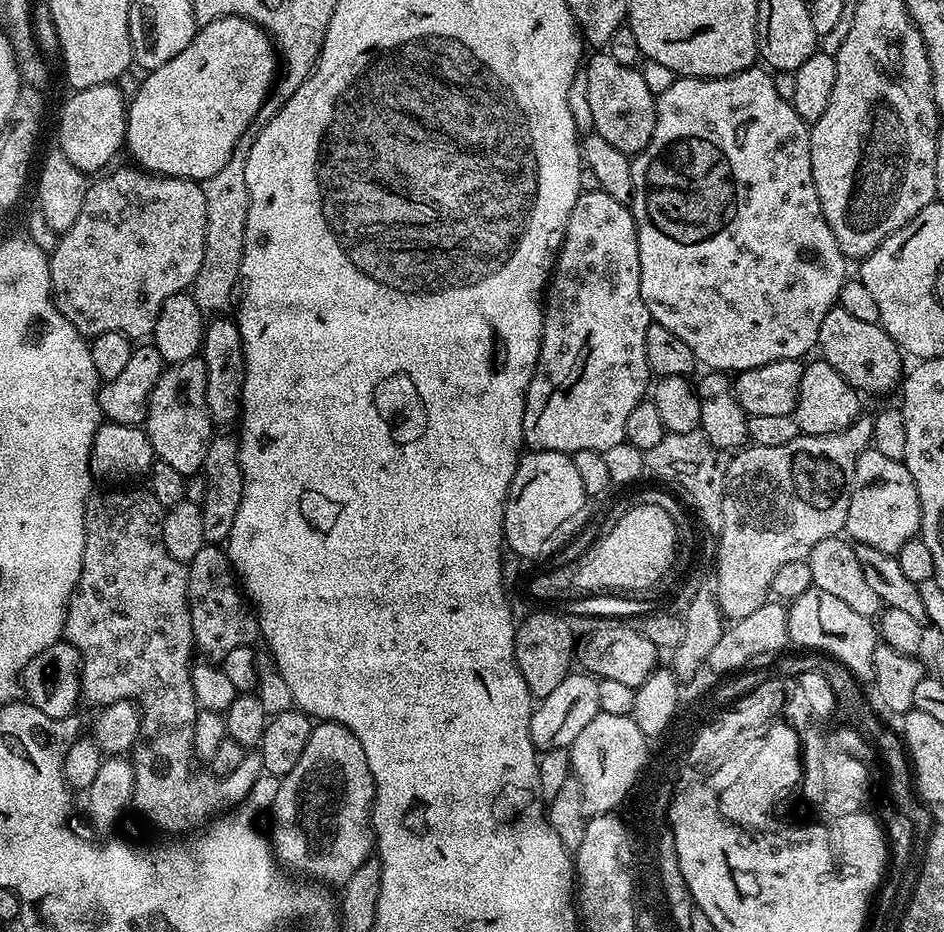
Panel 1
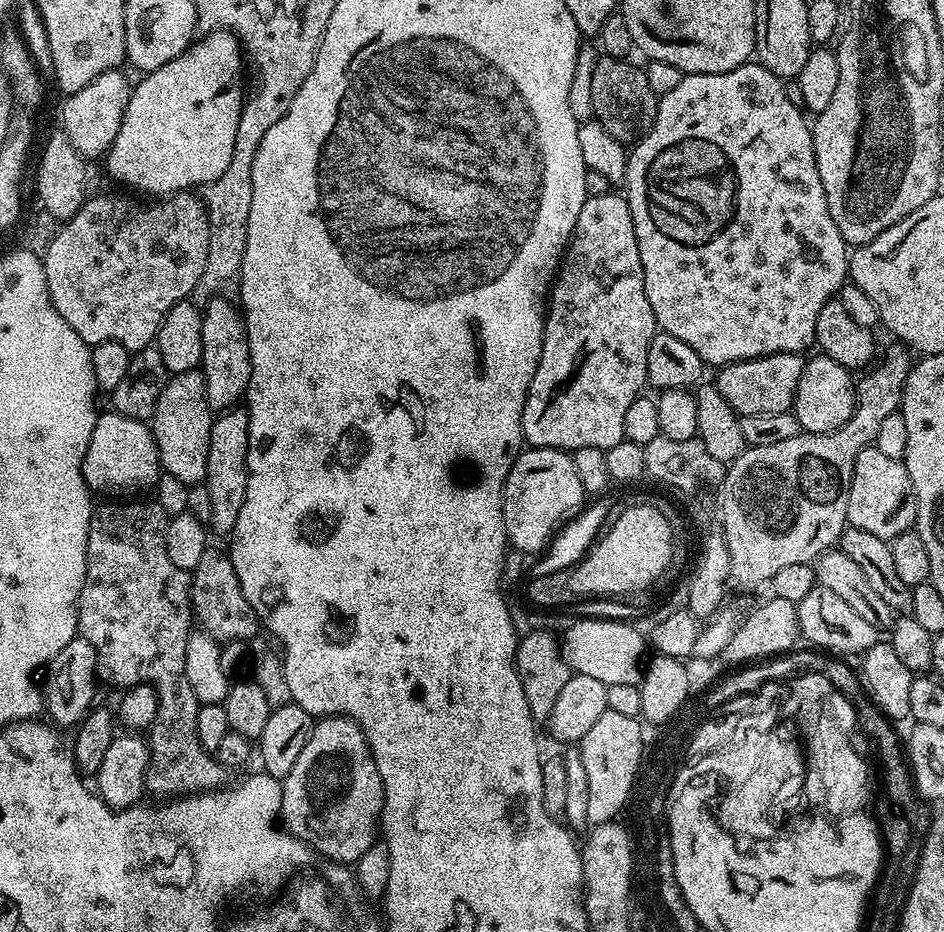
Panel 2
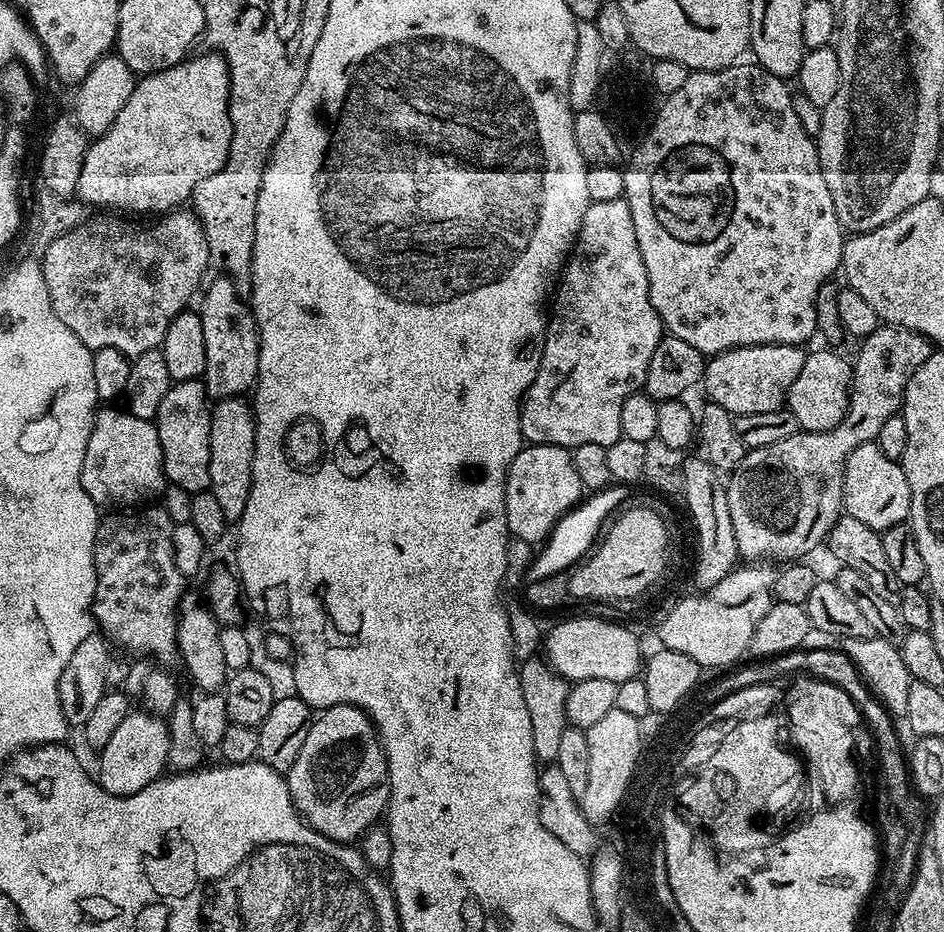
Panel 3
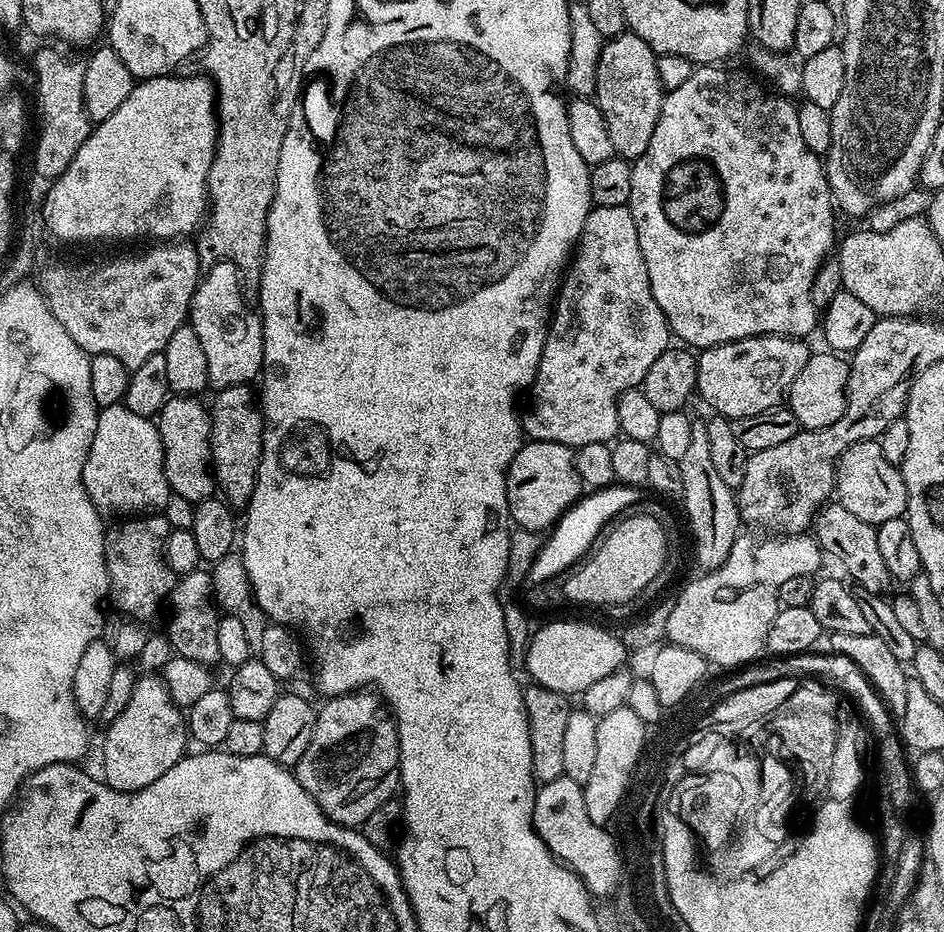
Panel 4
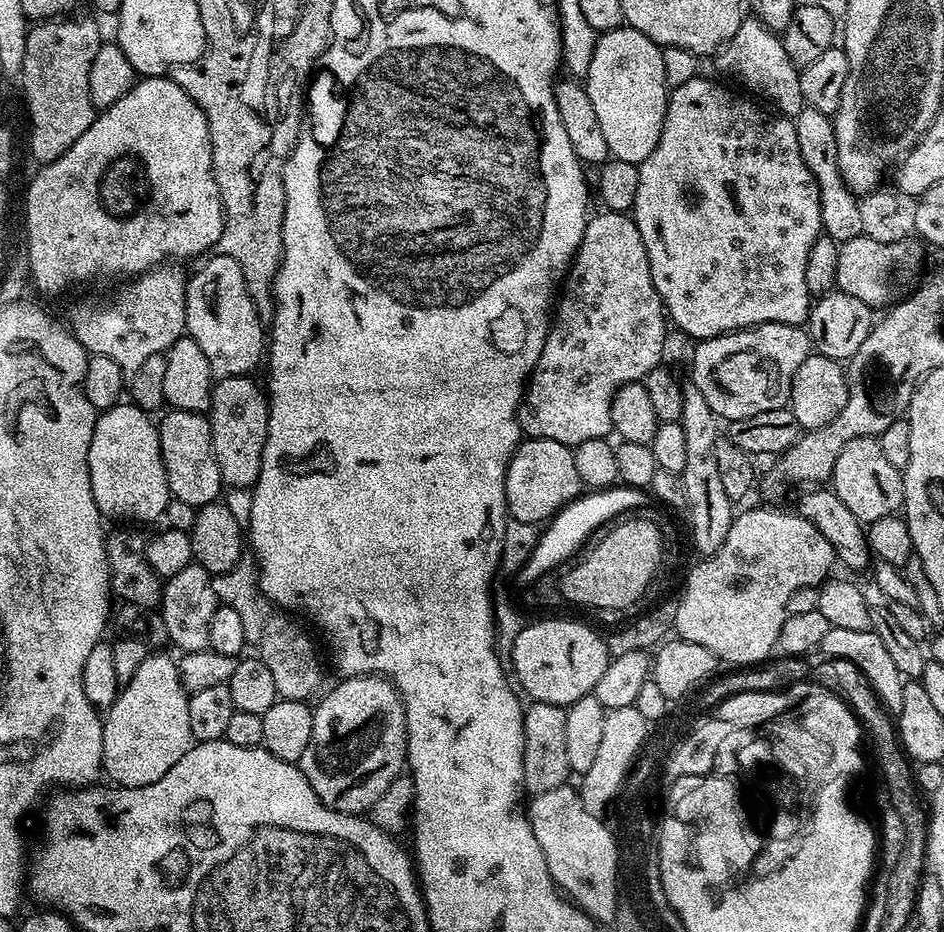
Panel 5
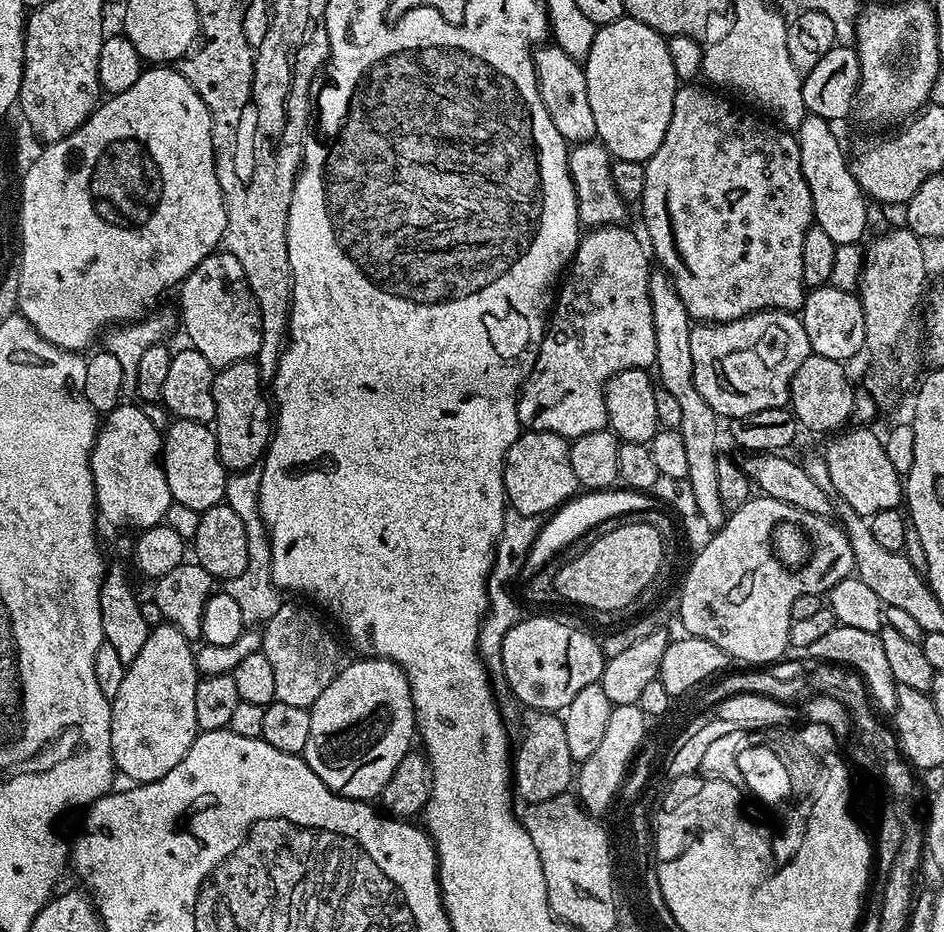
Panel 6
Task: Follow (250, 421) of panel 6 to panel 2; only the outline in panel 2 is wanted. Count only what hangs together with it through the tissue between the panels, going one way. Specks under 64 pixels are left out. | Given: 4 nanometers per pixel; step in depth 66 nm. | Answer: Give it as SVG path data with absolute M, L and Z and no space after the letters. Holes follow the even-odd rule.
M237 406L221 411L212 422L210 450L206 458L206 483L210 490L212 508L207 523L213 533L224 532L224 534L230 534L238 522L238 514L242 511L242 502L246 502L246 486L248 485L247 453L247 407Z

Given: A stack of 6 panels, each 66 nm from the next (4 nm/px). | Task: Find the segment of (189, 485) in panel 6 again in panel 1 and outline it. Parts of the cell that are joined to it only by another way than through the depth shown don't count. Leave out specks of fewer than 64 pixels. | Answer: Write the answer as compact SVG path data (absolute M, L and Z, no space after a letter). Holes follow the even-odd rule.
M199 355L165 367L150 394L148 416L142 427L148 433L156 460L166 462L166 466L174 466L174 470L185 478L197 475L203 469L214 425L206 406L206 366Z

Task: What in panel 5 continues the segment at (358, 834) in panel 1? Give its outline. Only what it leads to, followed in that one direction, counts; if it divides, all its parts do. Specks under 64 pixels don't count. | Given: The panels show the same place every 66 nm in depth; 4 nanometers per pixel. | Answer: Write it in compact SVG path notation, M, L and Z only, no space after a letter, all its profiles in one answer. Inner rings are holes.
M350 676L341 679L339 682L341 684L334 685L321 698L320 705L315 705L312 713L314 730L310 734L310 746L306 746L306 754L302 754L298 767L302 770L304 777L310 782L314 794L318 794L318 798L328 808L333 808L339 812L364 814L367 813L369 808L374 806L374 802L378 802L378 798L382 798L382 793L386 791L386 786L390 786L390 782L394 782L394 778L405 771L408 758L408 731L406 730L406 718L404 717L404 703L402 698L396 693L396 687L382 676Z

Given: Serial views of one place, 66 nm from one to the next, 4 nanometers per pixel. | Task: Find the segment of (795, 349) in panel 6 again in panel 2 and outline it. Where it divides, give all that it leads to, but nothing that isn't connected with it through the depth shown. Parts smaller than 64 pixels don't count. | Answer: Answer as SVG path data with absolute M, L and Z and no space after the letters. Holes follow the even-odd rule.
M775 352L753 360L725 364L714 377L716 389L730 402L740 416L746 414L782 414L789 411L798 390L798 378L802 378L805 357L795 352Z

